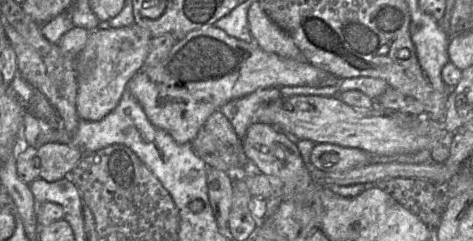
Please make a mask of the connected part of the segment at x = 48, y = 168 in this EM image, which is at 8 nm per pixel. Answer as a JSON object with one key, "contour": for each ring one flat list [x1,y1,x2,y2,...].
{"contour":[[48,142,36,149,40,159,39,178,47,182,69,176,84,155,79,148,67,143]]}

